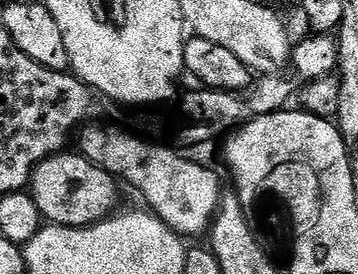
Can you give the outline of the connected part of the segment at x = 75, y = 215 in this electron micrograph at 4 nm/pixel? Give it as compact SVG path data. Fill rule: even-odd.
M61 153L51 155L49 159L38 164L32 174L30 194L34 205L38 205L41 216L49 224L58 227L92 227L117 210L116 202L120 199L120 191L116 187L119 187L118 180L106 173L106 169L91 163L86 156L79 153Z

